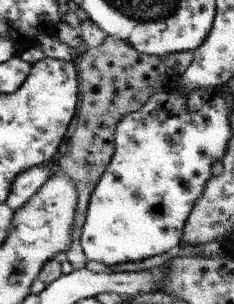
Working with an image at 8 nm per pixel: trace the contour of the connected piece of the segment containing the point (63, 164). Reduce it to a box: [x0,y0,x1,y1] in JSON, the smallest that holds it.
[56,37,194,270]

